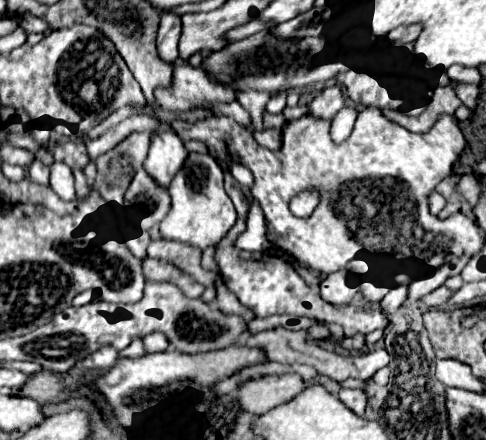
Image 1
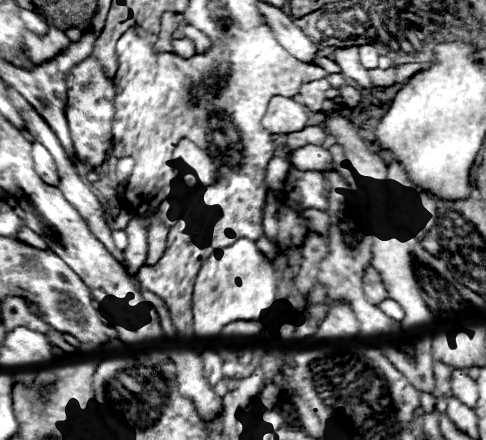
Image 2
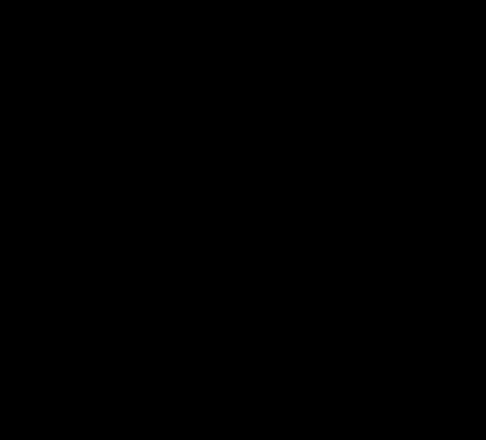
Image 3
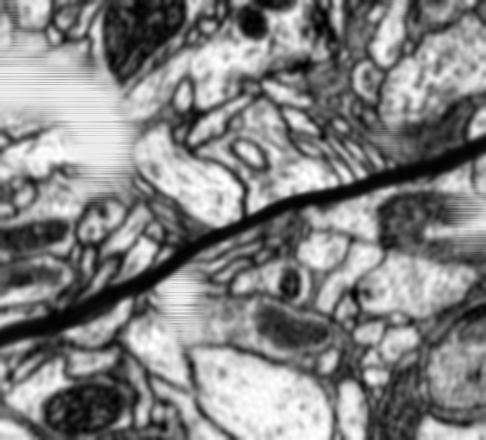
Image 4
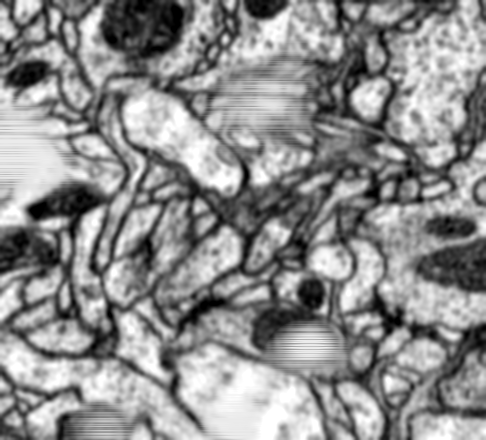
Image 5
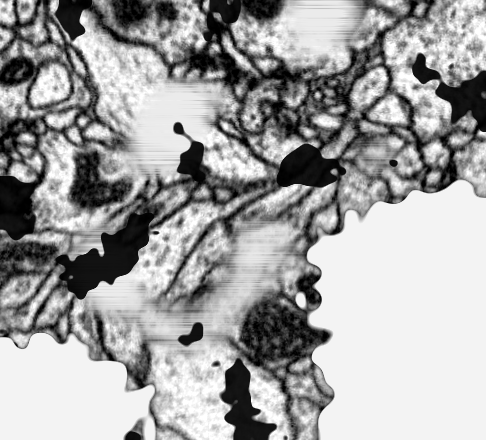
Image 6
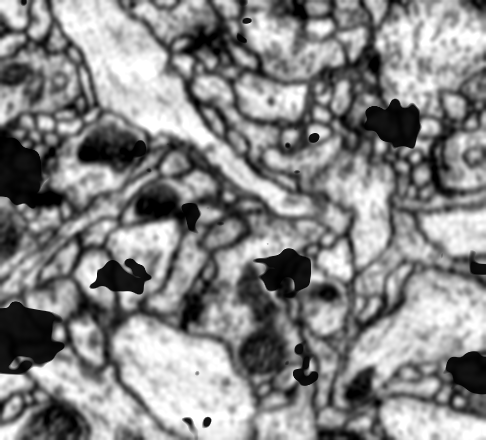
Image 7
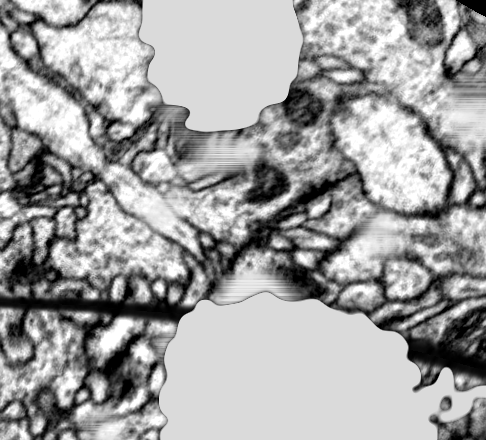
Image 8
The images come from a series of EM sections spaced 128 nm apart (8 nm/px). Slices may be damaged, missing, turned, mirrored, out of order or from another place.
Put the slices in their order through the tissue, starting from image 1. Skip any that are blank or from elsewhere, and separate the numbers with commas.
1, 2, 4, 5, 6, 7, 8

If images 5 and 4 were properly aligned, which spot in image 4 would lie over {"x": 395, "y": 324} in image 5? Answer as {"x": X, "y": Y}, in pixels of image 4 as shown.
{"x": 384, "y": 310}

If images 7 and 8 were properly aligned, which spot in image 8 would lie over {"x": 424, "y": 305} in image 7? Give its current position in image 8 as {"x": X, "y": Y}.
{"x": 124, "y": 79}

